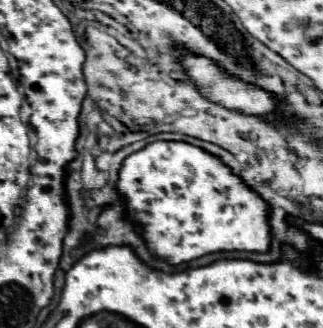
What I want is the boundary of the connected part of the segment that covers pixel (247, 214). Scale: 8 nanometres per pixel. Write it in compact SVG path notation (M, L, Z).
M152 142L128 156L120 168L118 192L124 194L128 218L138 222L148 248L170 264L224 250L266 252L270 246L264 200L240 184L240 178L232 176L220 160L190 144Z

